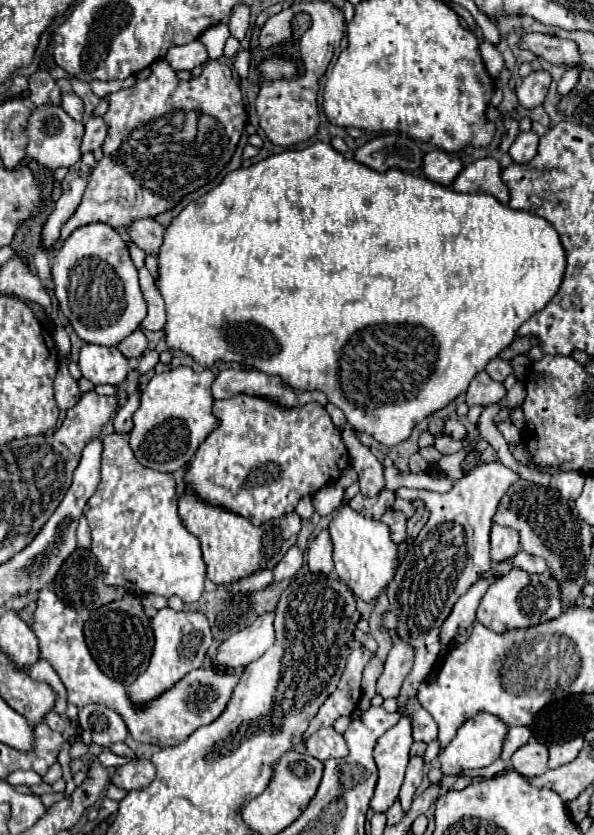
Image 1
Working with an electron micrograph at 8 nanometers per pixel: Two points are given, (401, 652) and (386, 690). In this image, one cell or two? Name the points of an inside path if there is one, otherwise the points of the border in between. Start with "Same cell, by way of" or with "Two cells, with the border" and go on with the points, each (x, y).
Same cell, by way of (389, 690)

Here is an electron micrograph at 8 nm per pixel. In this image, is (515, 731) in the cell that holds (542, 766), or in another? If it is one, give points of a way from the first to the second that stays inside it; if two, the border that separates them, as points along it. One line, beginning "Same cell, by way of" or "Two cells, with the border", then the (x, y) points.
Two cells, with the border (509, 766), (514, 752), (532, 738)

